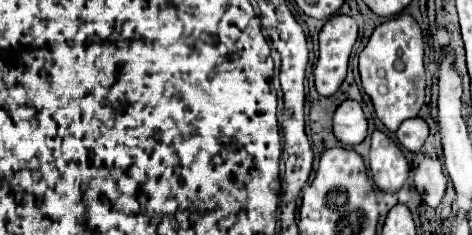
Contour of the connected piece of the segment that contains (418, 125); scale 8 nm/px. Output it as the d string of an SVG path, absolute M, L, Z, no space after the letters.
M411 118L407 122L401 124L401 128L397 130L397 140L403 148L411 150L411 152L419 152L423 142L429 136L429 126L425 120L421 118Z

